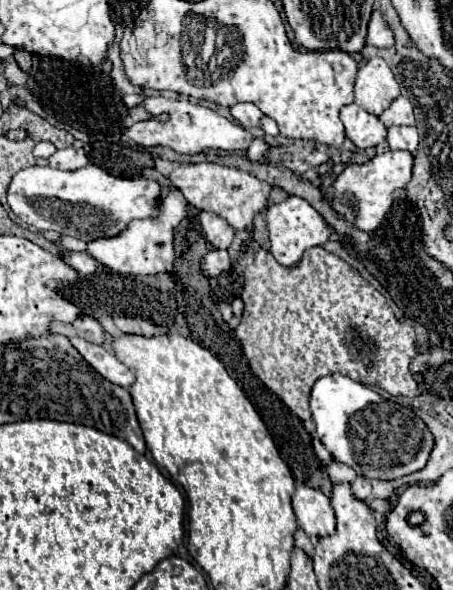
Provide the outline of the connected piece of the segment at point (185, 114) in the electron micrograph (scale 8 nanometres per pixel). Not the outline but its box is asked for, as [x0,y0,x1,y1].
[123,97,253,155]

